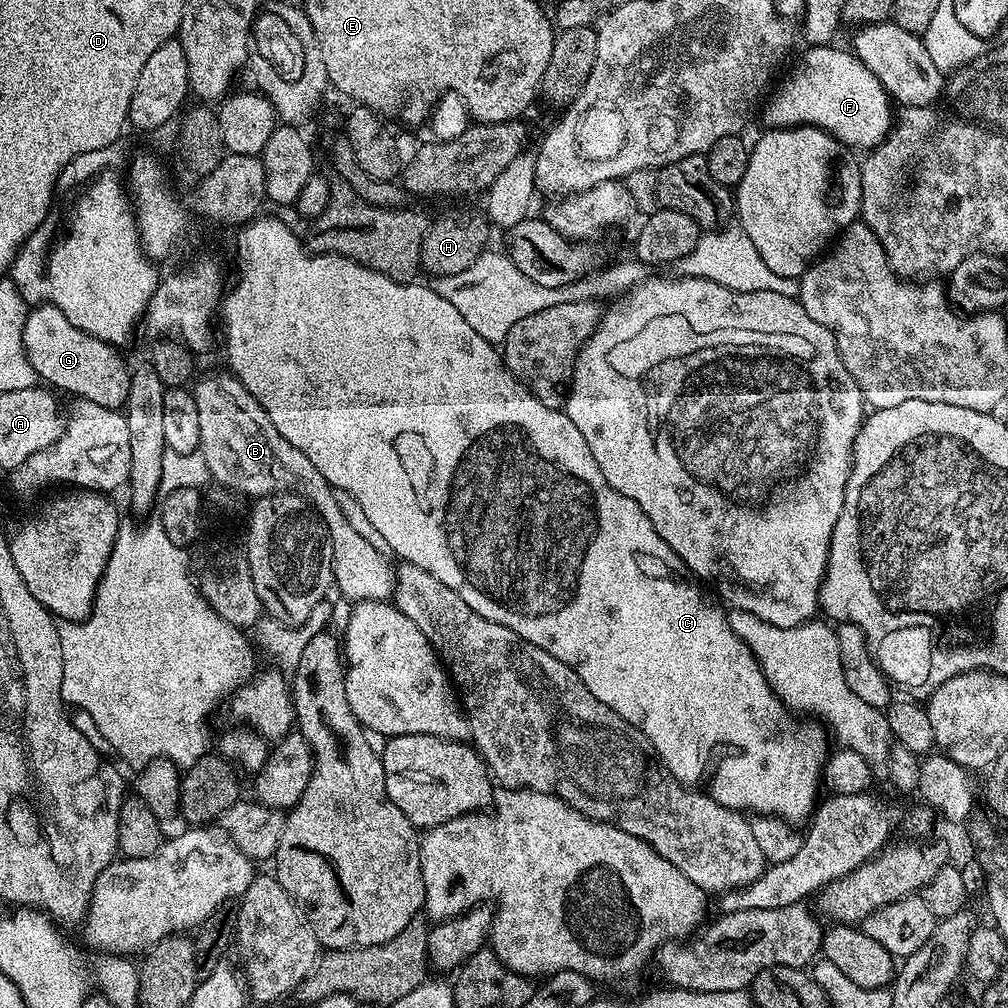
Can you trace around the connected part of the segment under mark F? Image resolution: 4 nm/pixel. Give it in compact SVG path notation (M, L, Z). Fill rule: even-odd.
M837 46L809 47L808 53L797 62L792 68L792 73L780 84L780 89L767 97L764 108L765 129L774 128L796 128L799 126L809 126L820 128L824 132L829 132L834 139L849 149L864 148L871 150L877 148L879 144L888 136L888 131L894 127L894 104L890 99L887 89L884 88L880 79L863 64L856 53L851 50L836 48Z

